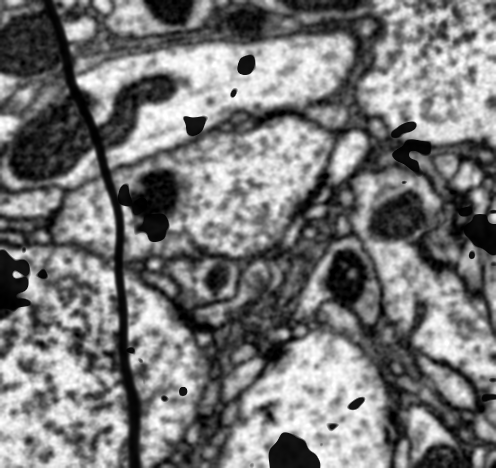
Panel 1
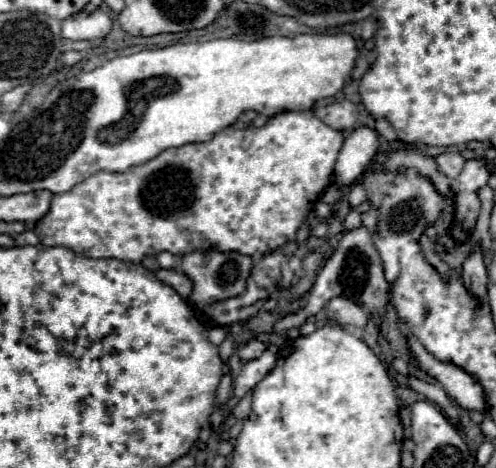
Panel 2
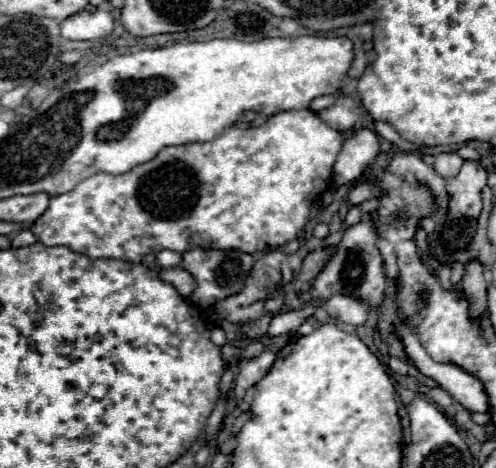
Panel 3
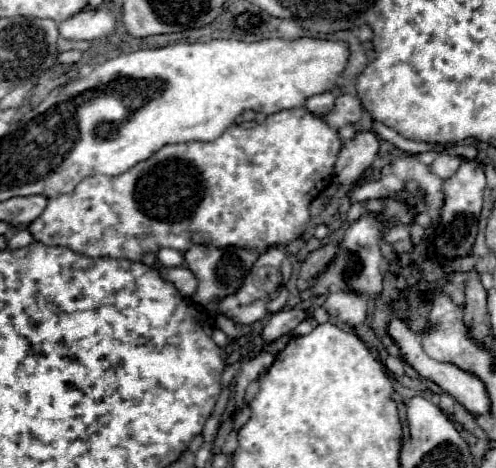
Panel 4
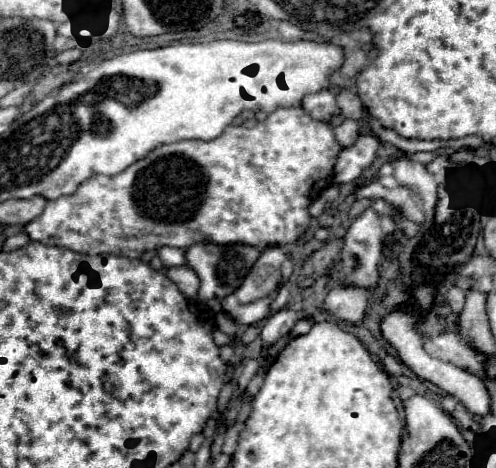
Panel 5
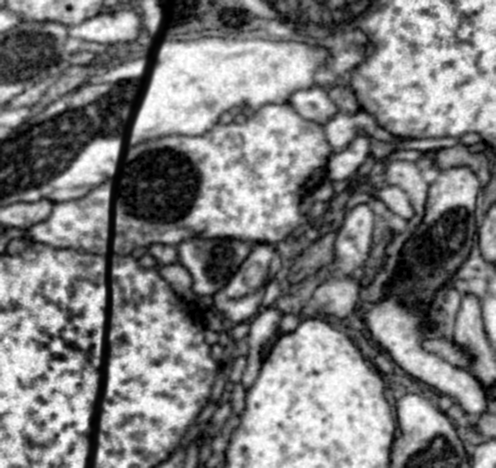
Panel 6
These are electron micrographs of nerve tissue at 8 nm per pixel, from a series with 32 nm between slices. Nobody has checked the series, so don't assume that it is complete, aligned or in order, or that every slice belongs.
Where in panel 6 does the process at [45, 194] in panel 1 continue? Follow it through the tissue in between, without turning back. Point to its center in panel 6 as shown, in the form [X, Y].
[21, 215]

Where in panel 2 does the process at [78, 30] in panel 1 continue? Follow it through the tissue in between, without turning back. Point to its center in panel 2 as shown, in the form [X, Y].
[85, 27]

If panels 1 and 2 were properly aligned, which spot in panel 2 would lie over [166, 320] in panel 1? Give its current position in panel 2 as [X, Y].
[177, 318]

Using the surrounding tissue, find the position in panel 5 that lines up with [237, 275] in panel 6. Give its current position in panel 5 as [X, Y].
[249, 277]

